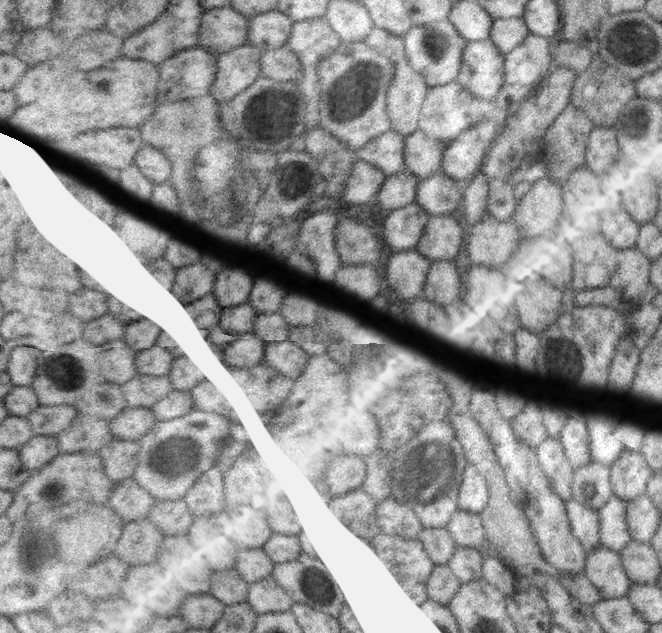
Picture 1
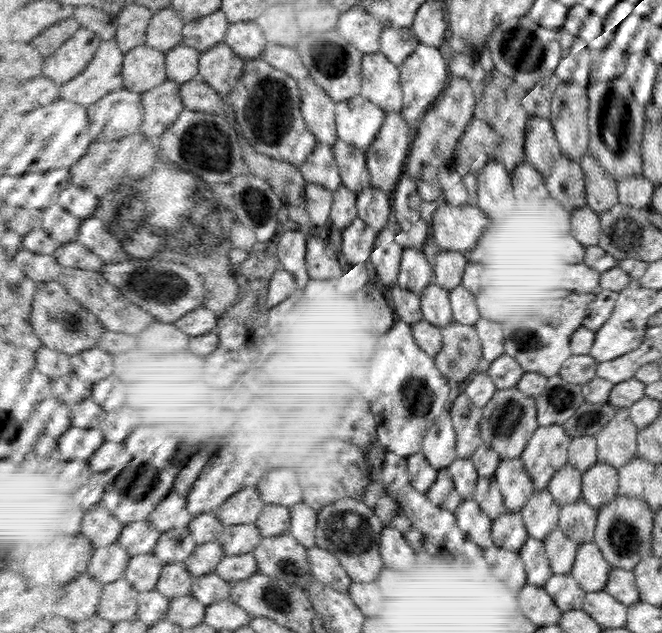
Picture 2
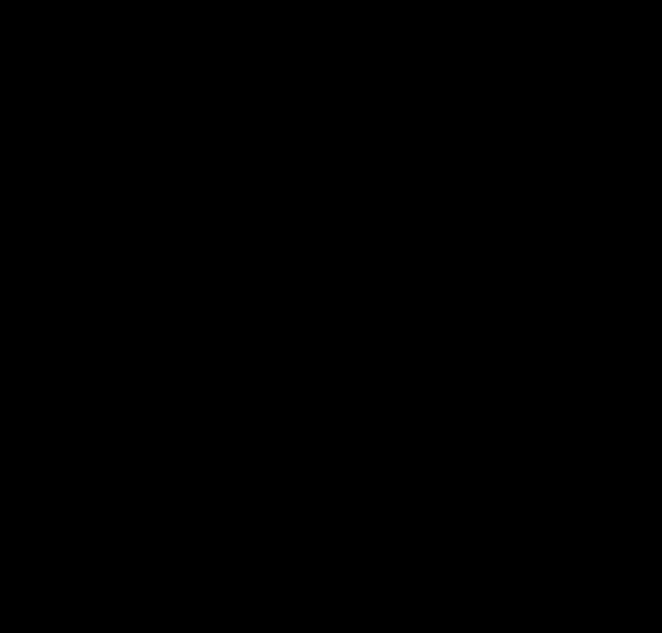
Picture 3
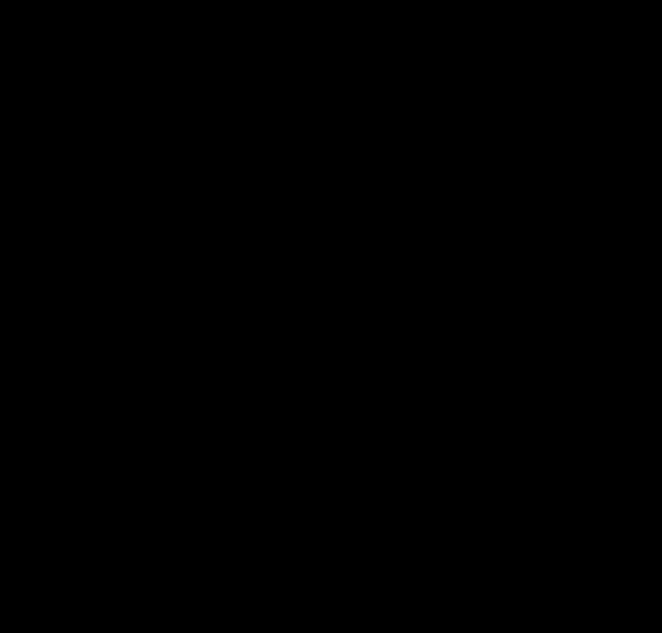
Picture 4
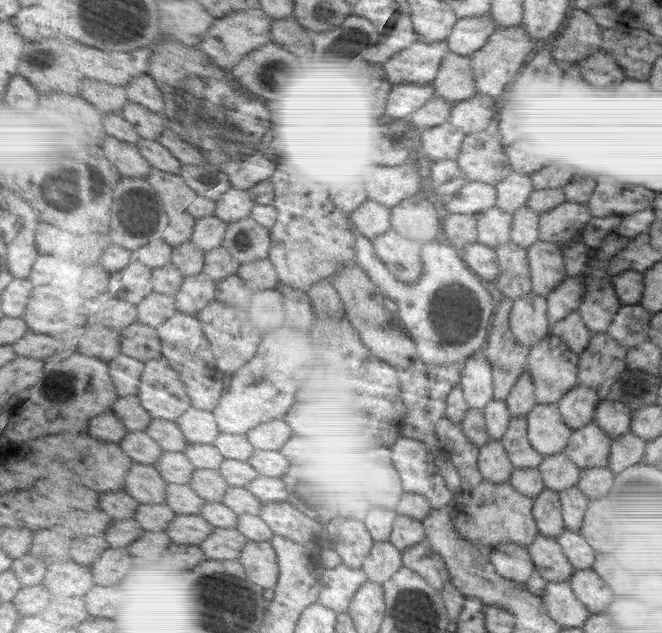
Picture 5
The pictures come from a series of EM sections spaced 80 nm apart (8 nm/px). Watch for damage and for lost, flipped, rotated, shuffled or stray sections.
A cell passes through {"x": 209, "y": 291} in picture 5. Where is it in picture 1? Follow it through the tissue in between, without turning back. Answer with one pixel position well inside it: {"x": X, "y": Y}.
{"x": 189, "y": 372}

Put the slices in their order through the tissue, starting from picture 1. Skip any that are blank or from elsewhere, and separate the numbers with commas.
1, 2, 5

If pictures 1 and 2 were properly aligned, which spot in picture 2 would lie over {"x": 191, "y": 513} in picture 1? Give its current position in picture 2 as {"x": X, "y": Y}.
{"x": 153, "y": 530}

